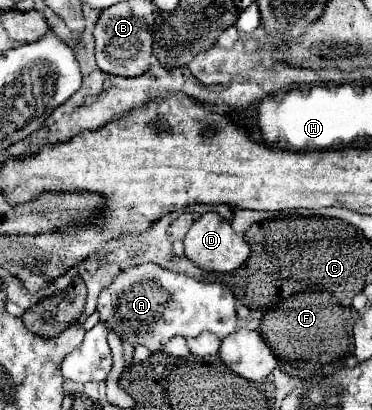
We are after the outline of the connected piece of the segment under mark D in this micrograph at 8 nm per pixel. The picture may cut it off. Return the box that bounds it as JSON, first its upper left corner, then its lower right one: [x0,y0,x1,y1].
[184,211,250,273]

